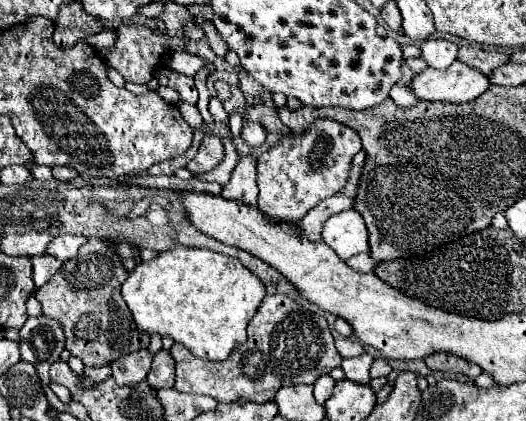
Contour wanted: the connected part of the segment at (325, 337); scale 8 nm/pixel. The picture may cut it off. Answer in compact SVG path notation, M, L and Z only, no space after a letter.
M284 294L266 296L262 300L256 316L248 324L248 340L234 348L226 360L200 360L182 344L172 346L172 356L176 360L174 388L178 392L206 394L218 402L246 400L256 404L274 400L276 390L282 386L314 384L342 362L326 318L304 310Z

